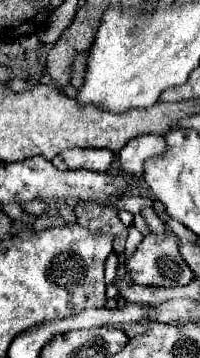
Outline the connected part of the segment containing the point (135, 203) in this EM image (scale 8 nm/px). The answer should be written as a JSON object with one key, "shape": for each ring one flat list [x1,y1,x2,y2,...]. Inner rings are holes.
{"shape":[[124,196,124,198,116,198,114,206,118,210,128,210,132,214,140,214,142,208,152,206,152,200,150,198,142,198,142,196]]}

